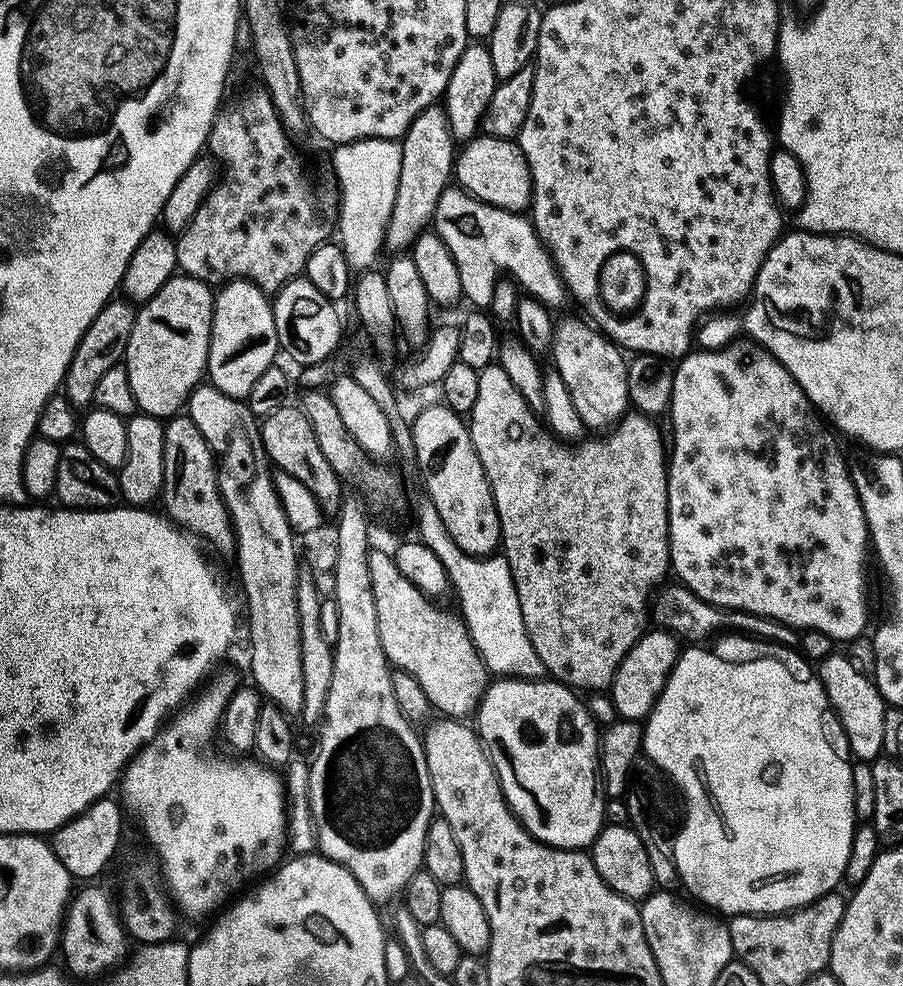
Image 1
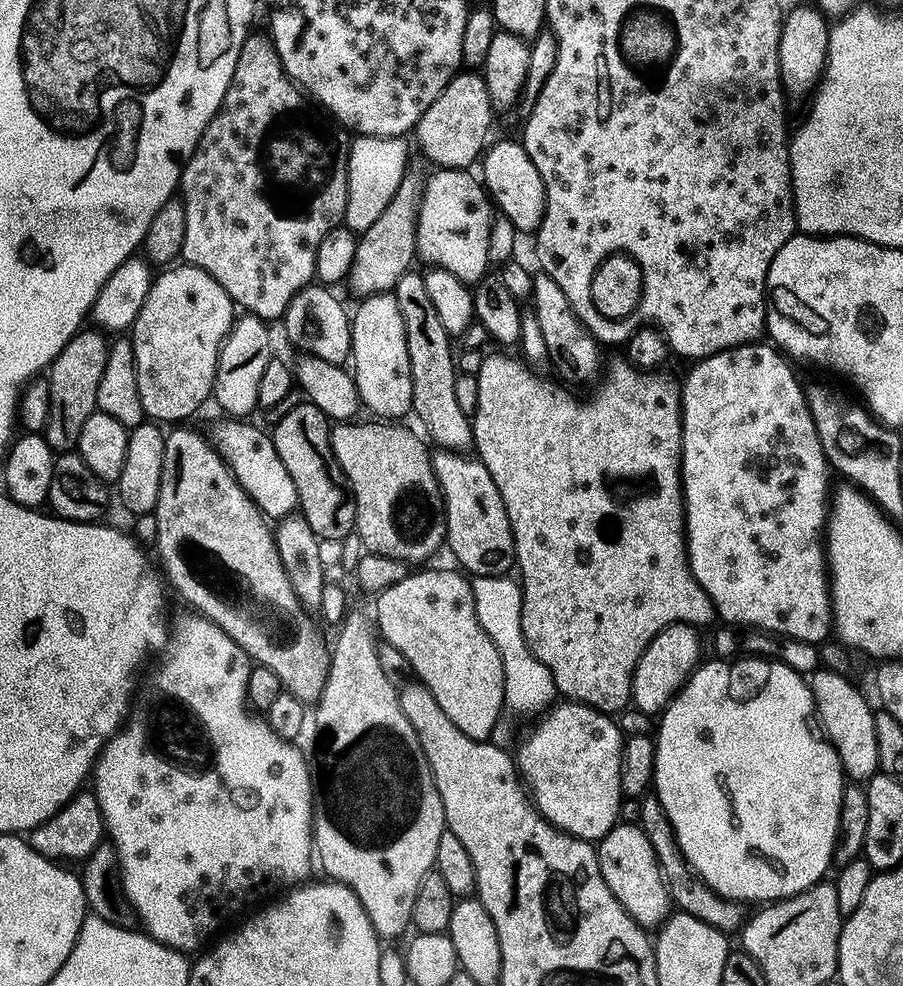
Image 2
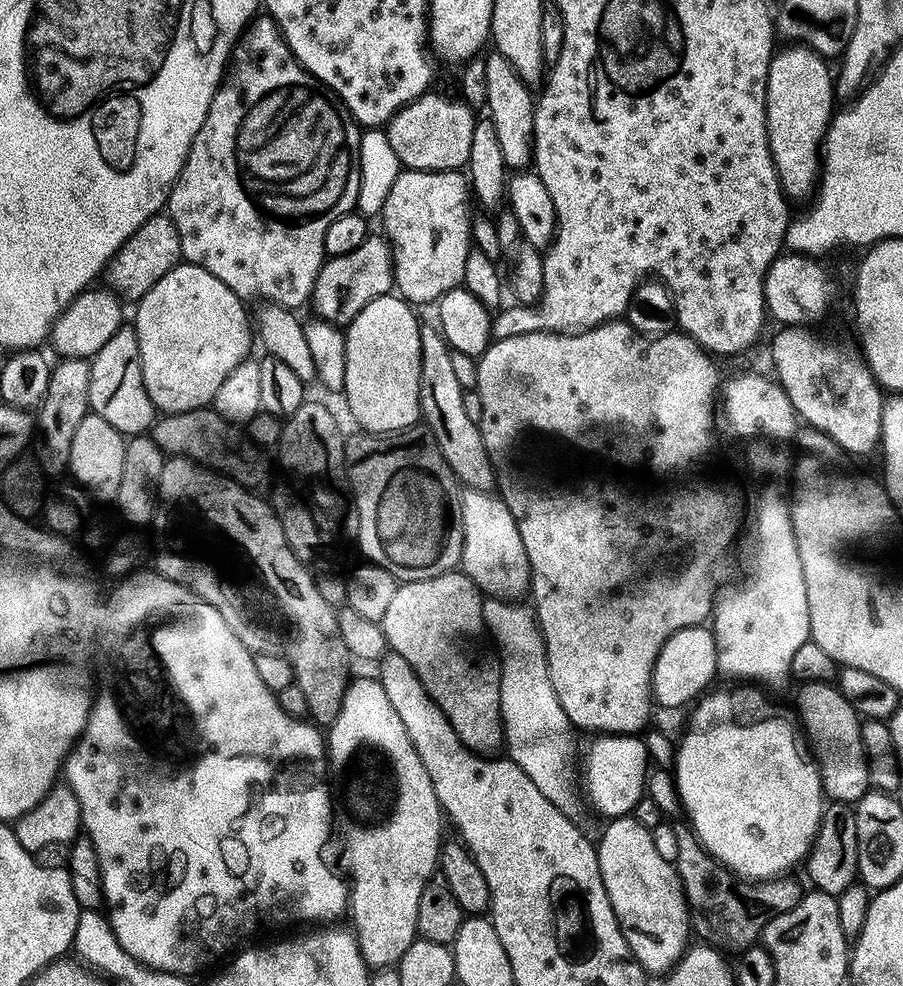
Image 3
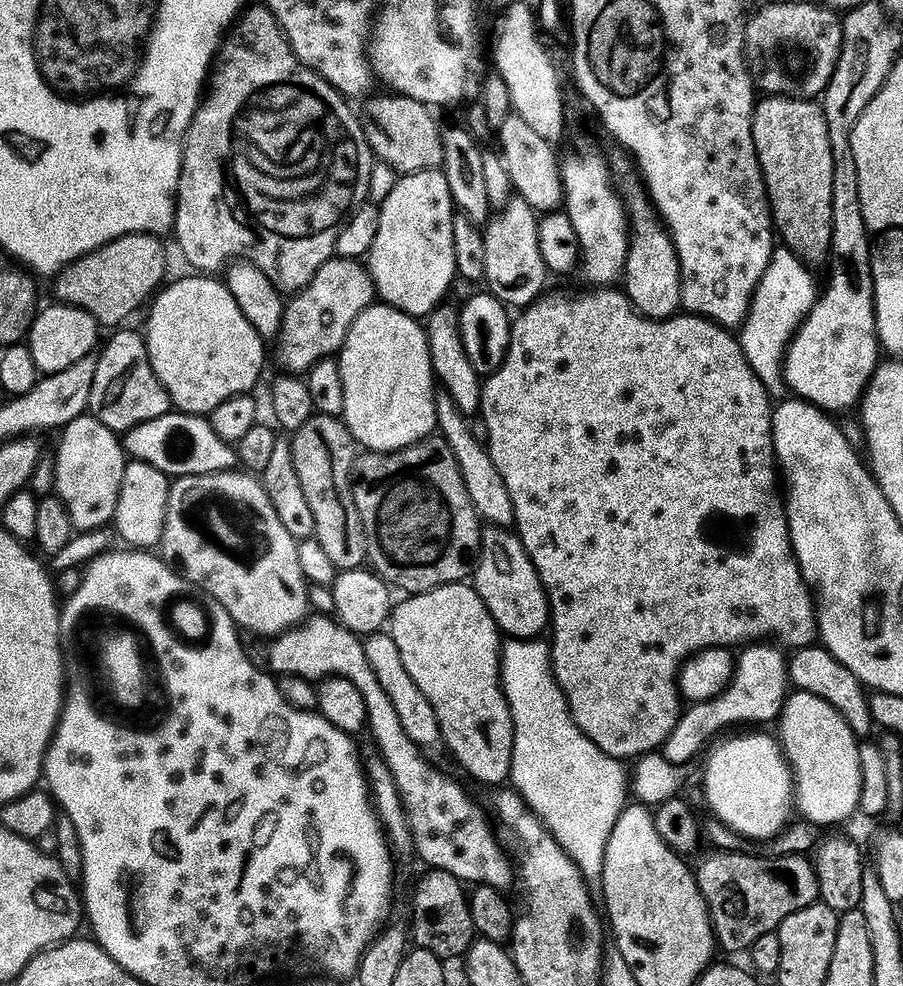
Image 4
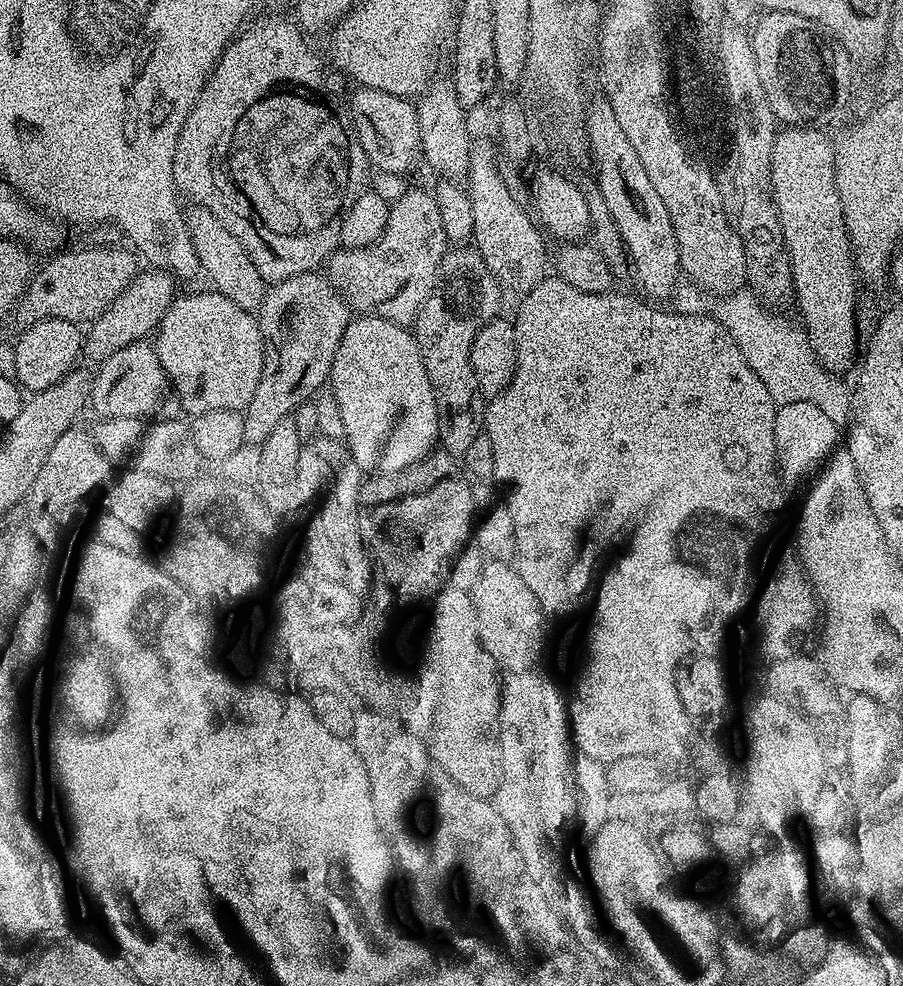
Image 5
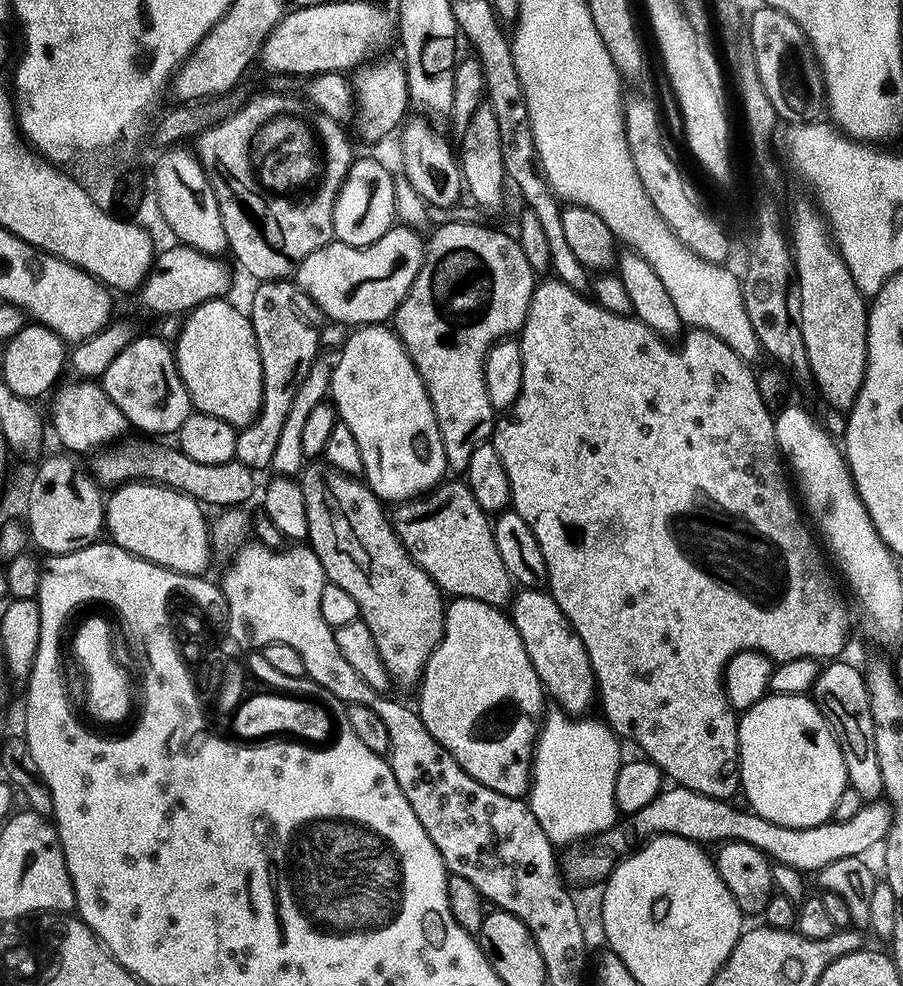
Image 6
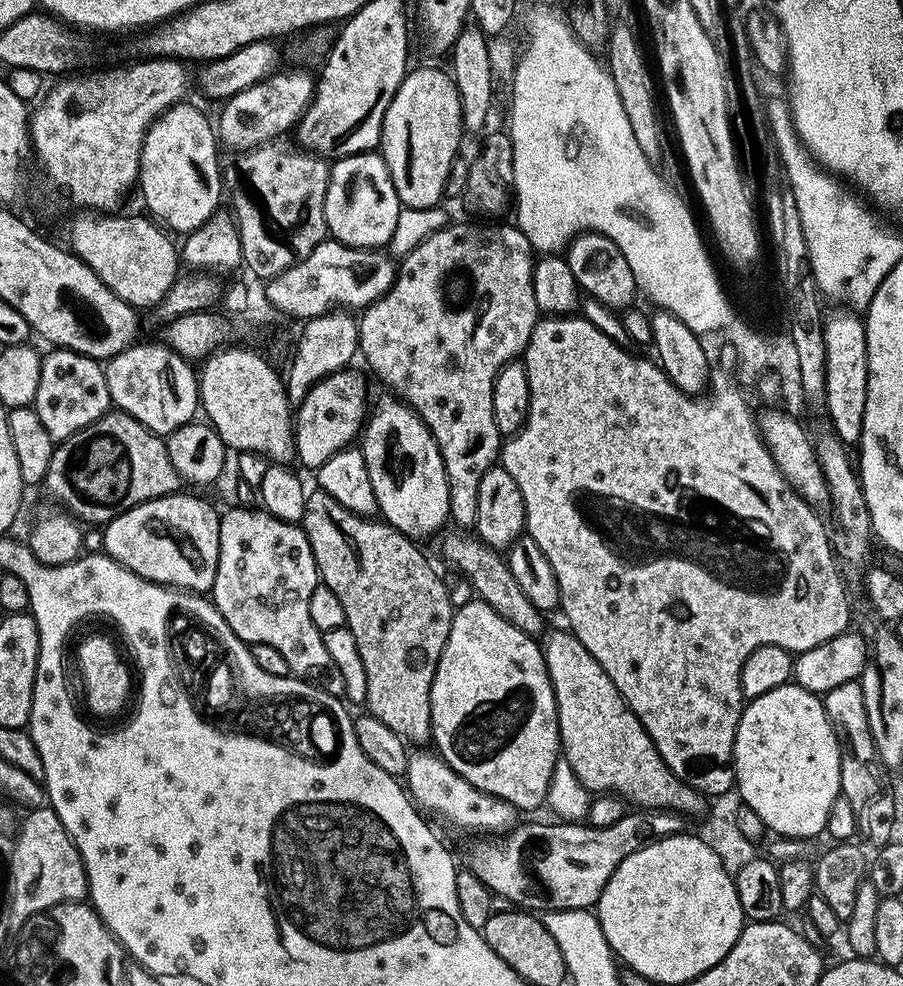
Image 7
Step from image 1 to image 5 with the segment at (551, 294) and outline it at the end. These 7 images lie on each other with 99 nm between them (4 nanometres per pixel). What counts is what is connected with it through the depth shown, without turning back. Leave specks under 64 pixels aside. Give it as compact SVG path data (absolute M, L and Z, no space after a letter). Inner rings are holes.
M411 187L405 189L400 199L391 203L387 224L379 239L373 244L367 244L364 248L344 248L333 252L326 261L326 275L332 285L340 291L349 309L370 316L380 315L396 324L408 326L415 321L417 309L428 297L436 281L438 262L441 261L441 256L447 249L448 239L435 195L431 191L426 192Z

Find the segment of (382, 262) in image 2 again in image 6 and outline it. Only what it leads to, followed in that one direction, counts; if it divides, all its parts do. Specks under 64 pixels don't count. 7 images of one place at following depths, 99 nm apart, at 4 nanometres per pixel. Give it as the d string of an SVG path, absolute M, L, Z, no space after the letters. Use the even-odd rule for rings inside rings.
M291 279L265 280L255 285L256 293L252 296L252 312L250 319L254 338L258 342L258 354L262 358L262 406L260 412L247 426L236 434L236 454L234 459L242 462L242 466L253 470L271 469L274 449L278 446L278 437L282 434L282 426L286 422L286 414L290 414L290 402L294 402L294 394L298 394L298 386L306 378L310 366L318 359L316 351L320 348L320 307L301 290L299 284Z

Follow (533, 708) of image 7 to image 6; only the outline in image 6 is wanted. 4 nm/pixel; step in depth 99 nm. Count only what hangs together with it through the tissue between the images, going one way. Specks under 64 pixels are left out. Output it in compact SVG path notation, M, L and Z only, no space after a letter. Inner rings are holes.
M463 598L453 599L447 605L444 613L444 637L441 638L439 646L433 650L430 658L424 664L424 675L421 676L418 685L418 693L420 692L418 711L426 730L430 730L432 737L453 756L458 762L458 766L462 766L462 770L466 770L466 774L470 774L470 778L482 782L482 786L490 786L490 790L498 790L498 794L523 797L530 787L532 753L536 750L536 737L540 734L542 717L546 712L546 707L544 708L546 689L541 684L538 674L526 654L526 646L522 646L522 638L518 634L518 630L512 625L511 619L505 613L503 616L500 612L503 611L499 607Z

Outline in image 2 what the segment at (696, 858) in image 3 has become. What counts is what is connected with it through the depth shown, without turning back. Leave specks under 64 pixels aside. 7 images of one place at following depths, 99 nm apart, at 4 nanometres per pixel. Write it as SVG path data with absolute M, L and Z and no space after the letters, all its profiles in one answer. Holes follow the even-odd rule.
M648 794L640 800L639 827L644 829L646 838L650 838L650 846L654 846L656 864L660 867L660 873L664 879L664 885L668 887L668 897L679 911L690 914L694 918L702 918L710 926L717 928L719 932L732 934L743 925L746 912L735 900L726 900L723 896L717 896L714 889L708 887L688 865L688 859L682 854L682 850L676 841L676 835L672 829L672 823L664 812L663 806L655 795Z

